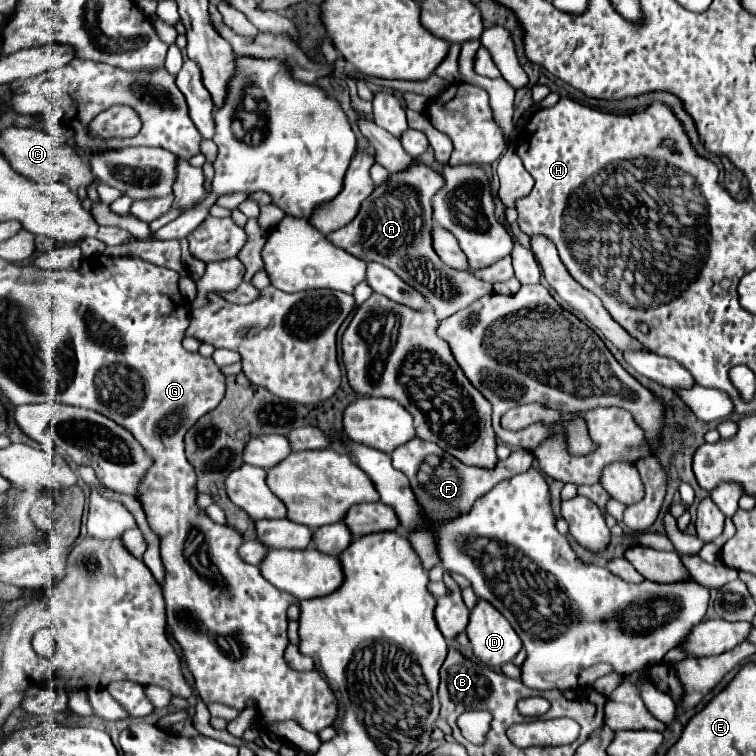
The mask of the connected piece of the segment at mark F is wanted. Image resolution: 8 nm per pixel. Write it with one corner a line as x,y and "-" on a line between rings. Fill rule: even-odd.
415,438
401,448
397,448
393,454
393,468
403,472
409,478
409,484
417,496
417,504
425,508
425,516
431,520
453,520
453,516
461,516
461,512
469,512
469,508
485,496
495,484
501,480
507,480
515,474
527,472
531,466
531,454
527,450
515,450
507,460
499,460
493,468
477,468
461,464
455,456
449,456
449,452
441,450
433,442
425,442
421,438

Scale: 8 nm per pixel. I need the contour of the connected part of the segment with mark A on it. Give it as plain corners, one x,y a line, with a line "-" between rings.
413,160
405,172
389,174
383,184
375,186
369,198
363,200
359,214
345,228
339,228
327,236
335,246
345,248
349,254
365,262
379,262
393,270
401,280
417,288
429,300
429,306
439,320
449,318
451,314
473,304
477,298
493,292
493,284
445,266
431,246
431,196
441,186
443,178
439,172
421,160

